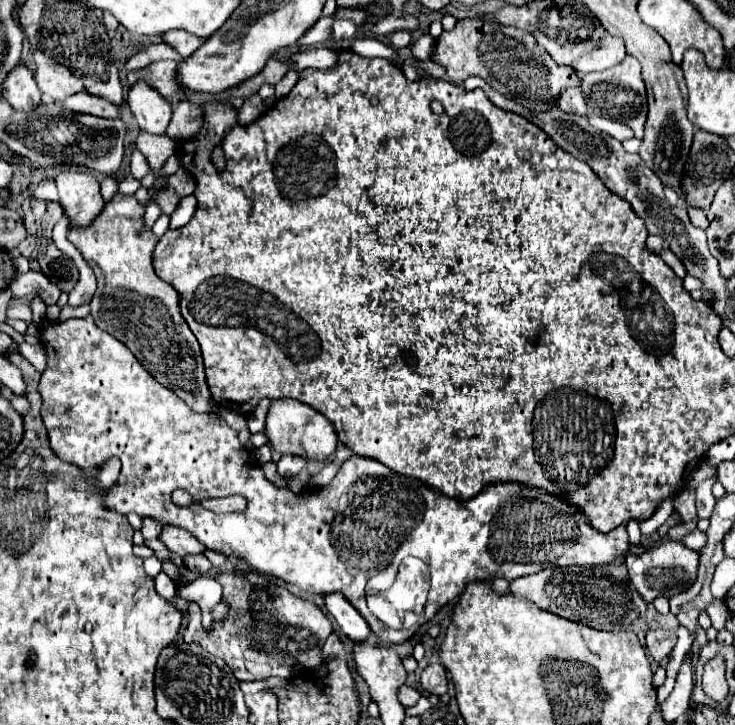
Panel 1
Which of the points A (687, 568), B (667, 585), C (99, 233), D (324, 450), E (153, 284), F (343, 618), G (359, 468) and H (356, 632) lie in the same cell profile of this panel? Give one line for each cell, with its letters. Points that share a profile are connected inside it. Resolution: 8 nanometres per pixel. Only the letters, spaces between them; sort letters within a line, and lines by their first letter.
A B
C E
D
F H
G

